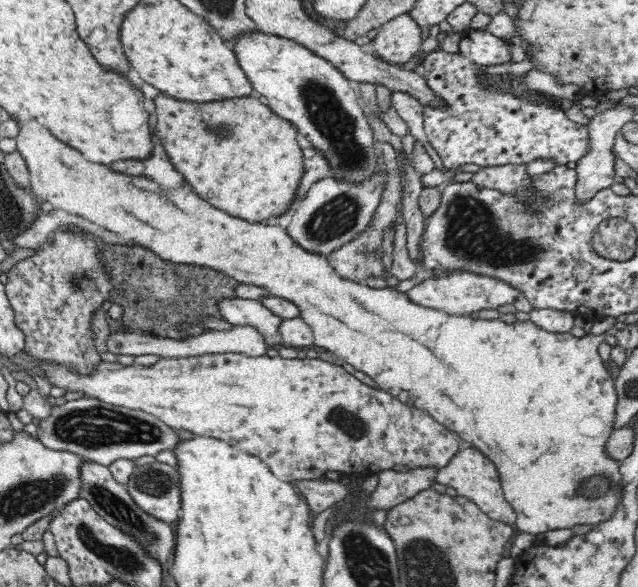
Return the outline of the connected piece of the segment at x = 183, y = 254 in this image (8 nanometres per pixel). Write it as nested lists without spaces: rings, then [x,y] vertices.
[[[35,120],[19,122],[19,126],[21,126],[21,134],[16,138],[16,149],[26,160],[28,171],[30,172],[31,191],[42,202],[51,203],[54,210],[61,209],[70,214],[81,216],[91,222],[91,232],[87,231],[89,237],[90,234],[93,234],[94,237],[91,236],[91,239],[101,240],[103,244],[140,245],[151,249],[157,256],[165,258],[165,260],[171,260],[171,262],[177,262],[177,264],[193,264],[199,267],[218,270],[233,277],[239,283],[254,284],[264,288],[273,296],[290,300],[295,306],[299,307],[299,316],[310,325],[315,346],[326,348],[335,357],[339,356],[347,364],[351,364],[357,370],[367,374],[381,389],[393,397],[397,397],[401,402],[426,410],[439,424],[442,424],[447,430],[452,430],[456,433],[458,438],[465,442],[465,445],[478,448],[493,462],[497,469],[505,498],[516,511],[516,526],[521,532],[539,535],[547,532],[547,530],[555,530],[555,528],[571,528],[575,524],[599,524],[601,520],[611,518],[615,506],[621,500],[621,491],[619,491],[621,473],[619,473],[620,461],[611,459],[603,451],[603,446],[605,446],[605,442],[607,442],[607,438],[609,438],[609,434],[613,430],[615,404],[617,404],[615,383],[613,378],[609,376],[609,372],[605,369],[604,360],[599,356],[599,351],[597,350],[597,346],[605,341],[604,334],[575,338],[575,336],[571,336],[569,333],[558,334],[547,332],[538,328],[530,320],[507,324],[500,319],[483,320],[475,315],[454,315],[435,308],[419,306],[419,304],[409,300],[406,292],[398,291],[396,288],[372,288],[365,283],[353,282],[343,278],[331,266],[325,254],[317,254],[316,252],[309,252],[301,248],[289,236],[285,223],[266,225],[252,223],[242,218],[231,216],[225,211],[219,210],[203,201],[203,198],[200,198],[192,190],[191,186],[182,186],[180,189],[173,190],[173,192],[166,192],[147,176],[126,175],[114,171],[110,166],[88,161],[76,148],[57,139],[47,128],[43,128]]]

